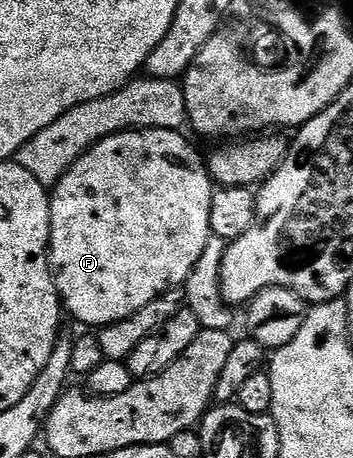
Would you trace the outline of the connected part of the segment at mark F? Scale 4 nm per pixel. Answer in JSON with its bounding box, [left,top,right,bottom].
[47,128,213,327]

